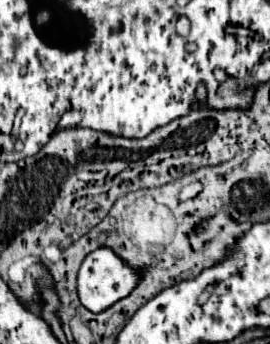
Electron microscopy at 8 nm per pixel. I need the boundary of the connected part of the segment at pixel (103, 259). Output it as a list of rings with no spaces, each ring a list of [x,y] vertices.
[[[97,249],[93,253],[89,253],[79,269],[79,277],[77,277],[77,289],[79,289],[79,299],[81,303],[93,311],[99,313],[105,307],[113,305],[117,299],[129,295],[129,291],[137,285],[137,271],[133,271],[123,259],[119,259],[111,249]]]

